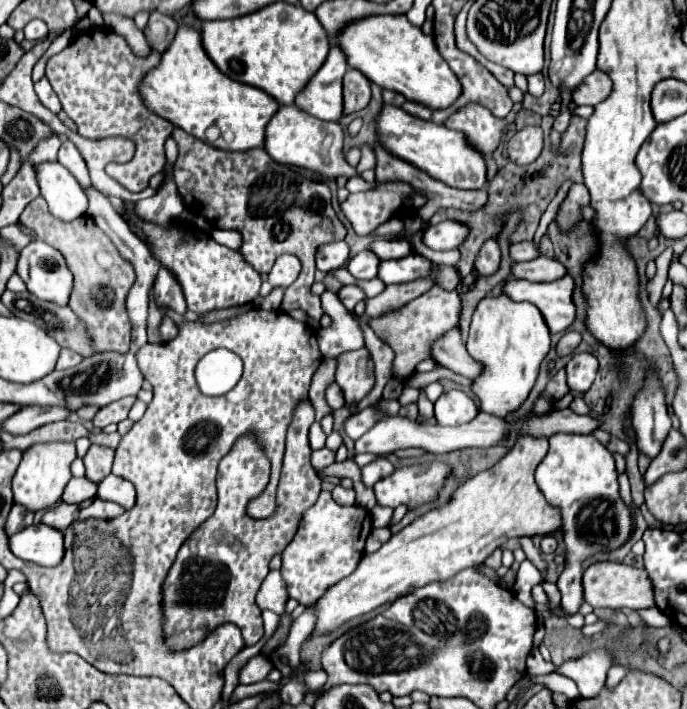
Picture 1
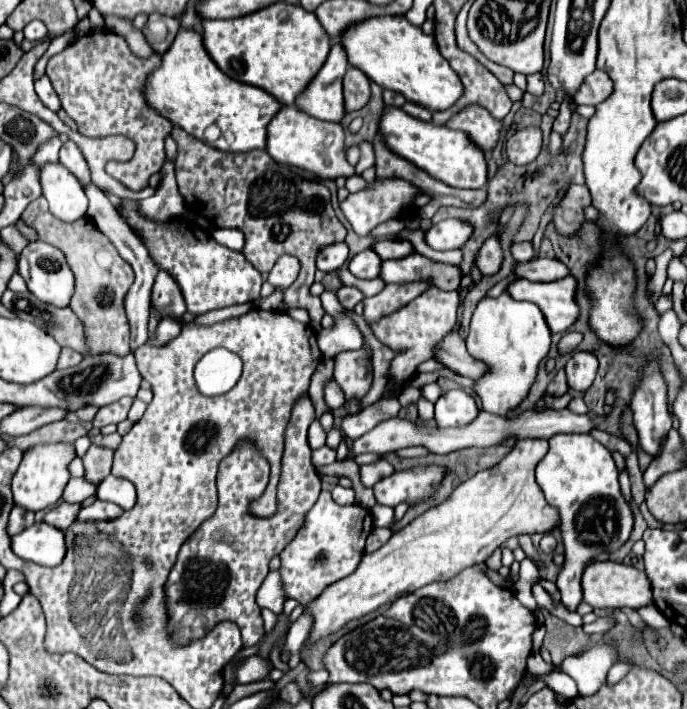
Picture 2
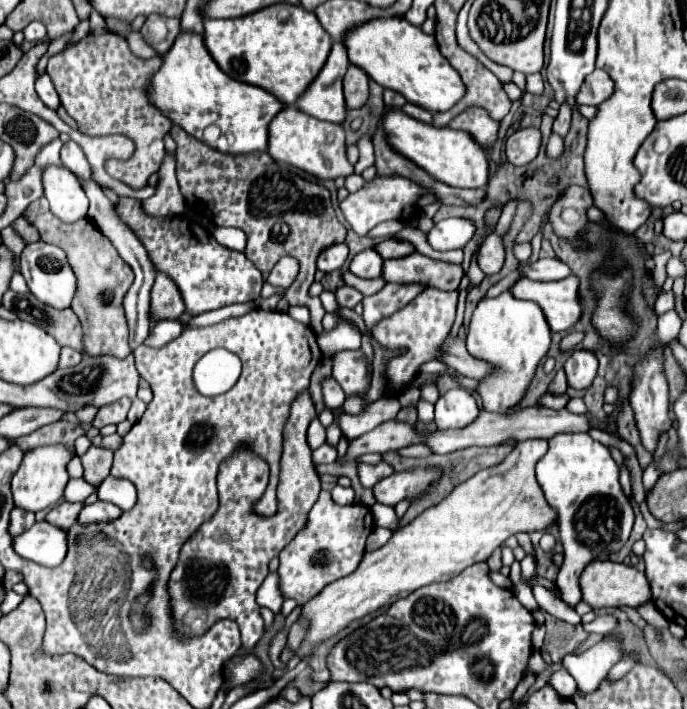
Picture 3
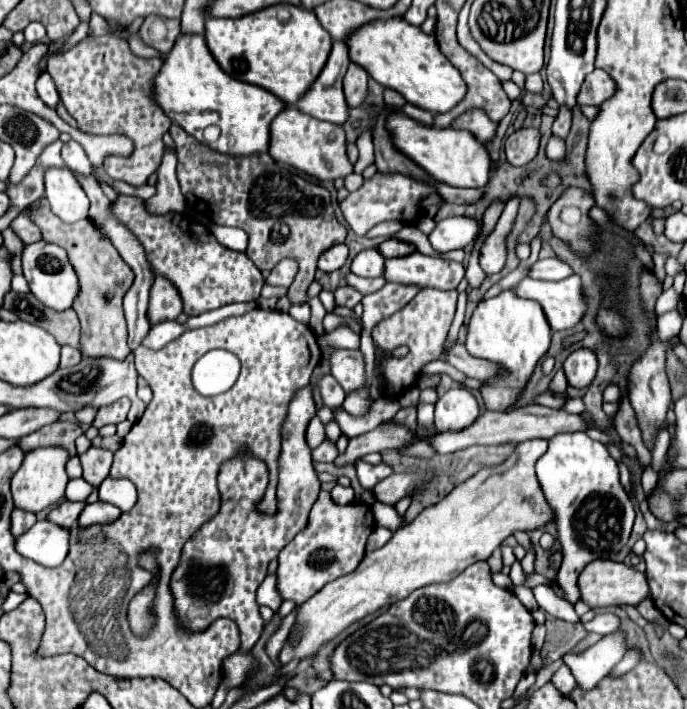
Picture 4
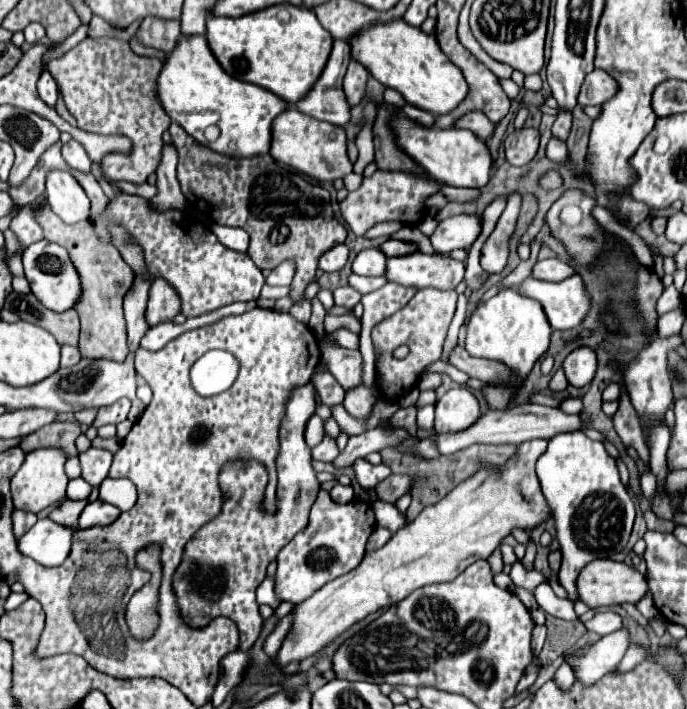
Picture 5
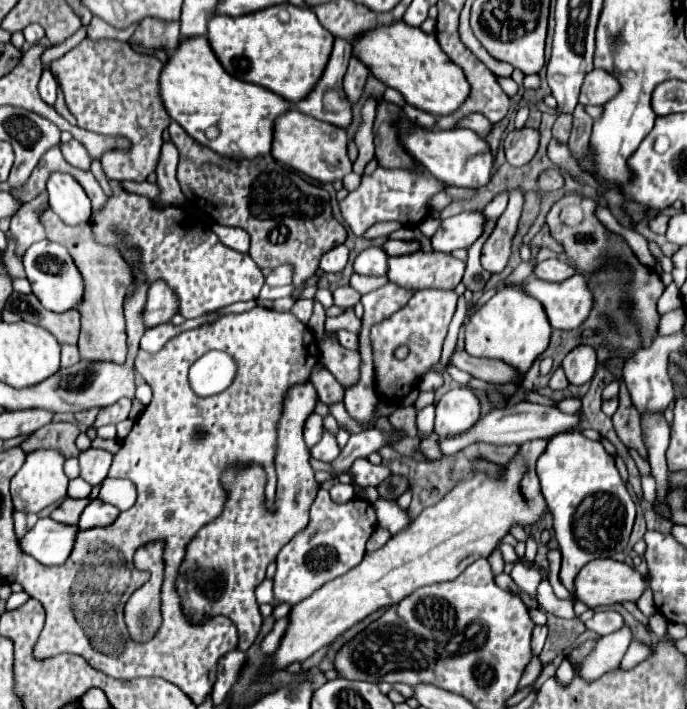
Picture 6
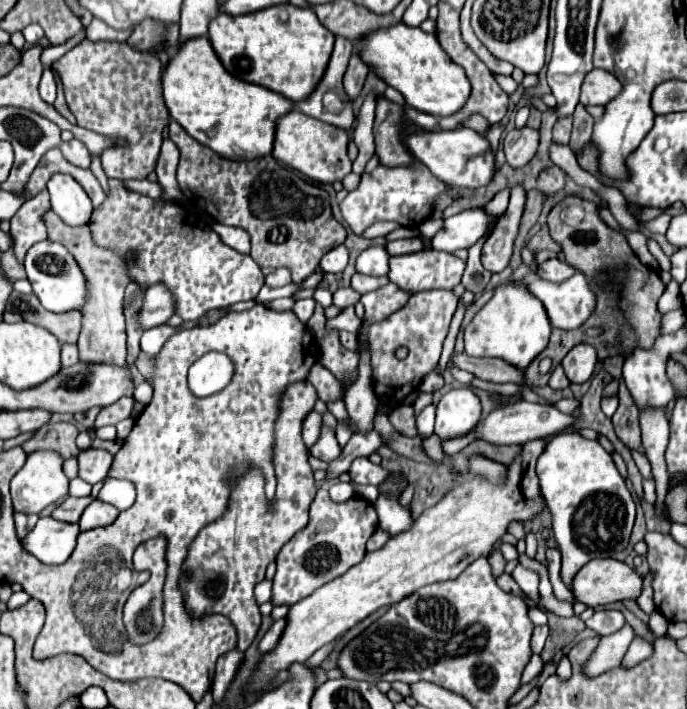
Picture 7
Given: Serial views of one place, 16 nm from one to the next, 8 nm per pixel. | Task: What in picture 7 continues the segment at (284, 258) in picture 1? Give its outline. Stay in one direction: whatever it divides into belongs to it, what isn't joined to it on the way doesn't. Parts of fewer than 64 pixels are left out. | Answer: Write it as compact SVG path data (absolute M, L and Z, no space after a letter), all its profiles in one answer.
M276 268L276 270L272 270L272 272L266 276L266 284L272 286L272 288L276 288L276 286L286 286L286 284L290 284L290 282L292 282L292 278L290 278L288 268Z

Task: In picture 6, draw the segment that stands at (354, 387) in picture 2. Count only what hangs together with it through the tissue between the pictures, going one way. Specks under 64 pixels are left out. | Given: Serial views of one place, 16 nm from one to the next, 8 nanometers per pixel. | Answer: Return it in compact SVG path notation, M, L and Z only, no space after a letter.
M326 332L326 336L318 342L318 348L320 348L320 364L326 366L344 388L350 388L352 384L358 382L360 376L358 350L342 348L336 338L336 332Z

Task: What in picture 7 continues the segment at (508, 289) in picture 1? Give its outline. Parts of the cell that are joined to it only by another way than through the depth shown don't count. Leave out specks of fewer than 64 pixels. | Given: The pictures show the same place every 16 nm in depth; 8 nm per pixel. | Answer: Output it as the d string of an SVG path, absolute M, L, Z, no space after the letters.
M576 272L572 278L560 284L530 280L528 290L542 300L544 308L548 308L546 312L552 326L562 330L580 328L596 308L596 294L590 290L582 272Z

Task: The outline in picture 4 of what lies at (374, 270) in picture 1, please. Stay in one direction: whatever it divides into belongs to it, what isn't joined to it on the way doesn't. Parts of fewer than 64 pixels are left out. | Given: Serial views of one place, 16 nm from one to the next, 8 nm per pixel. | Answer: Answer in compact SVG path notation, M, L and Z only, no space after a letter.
M378 248L362 250L354 260L352 260L352 272L358 276L384 276L384 262L386 258L380 254Z

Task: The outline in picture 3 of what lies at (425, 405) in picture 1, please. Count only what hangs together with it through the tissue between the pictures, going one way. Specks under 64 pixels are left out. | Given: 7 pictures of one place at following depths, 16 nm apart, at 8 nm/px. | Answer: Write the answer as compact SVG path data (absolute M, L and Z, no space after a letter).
M418 402L418 424L428 426L434 420L434 404L428 402Z

